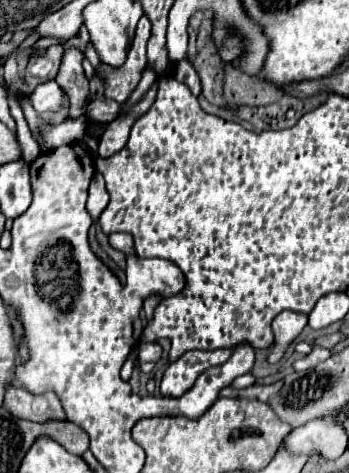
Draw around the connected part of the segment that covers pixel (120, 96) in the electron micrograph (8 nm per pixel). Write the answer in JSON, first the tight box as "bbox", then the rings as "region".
{"bbox":[98,16,150,104],"region":[[[146,16],[140,18],[138,28],[136,28],[136,36],[132,40],[132,48],[128,52],[126,62],[120,68],[112,68],[104,62],[100,62],[98,70],[98,78],[104,82],[104,98],[116,100],[118,104],[126,102],[126,98],[130,96],[130,92],[136,88],[136,84],[140,82],[140,76],[146,68],[146,44],[150,38],[150,20]]]}

